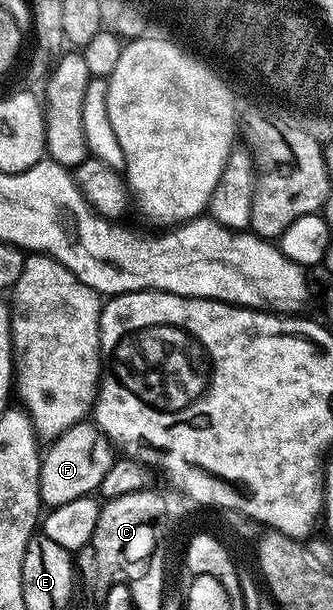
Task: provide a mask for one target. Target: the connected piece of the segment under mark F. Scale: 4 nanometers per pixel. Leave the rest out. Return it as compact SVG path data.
M92 421L76 422L48 443L41 456L41 505L52 508L100 491L103 476L115 461L113 443Z

